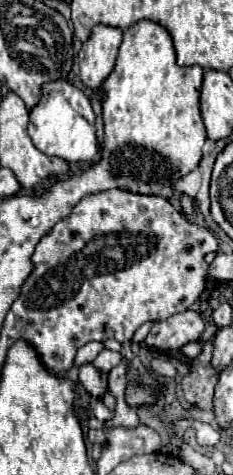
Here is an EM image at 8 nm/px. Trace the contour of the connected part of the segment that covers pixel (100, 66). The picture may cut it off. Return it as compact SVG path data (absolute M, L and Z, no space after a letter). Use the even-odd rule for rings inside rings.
M95 24L91 28L89 40L83 42L79 50L79 68L81 68L79 78L91 90L97 90L101 82L111 74L121 38L123 38L121 28L105 24Z

